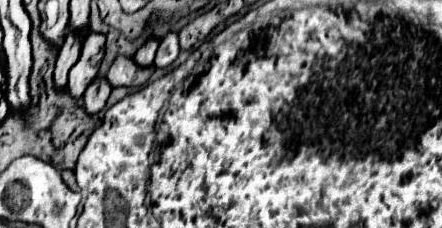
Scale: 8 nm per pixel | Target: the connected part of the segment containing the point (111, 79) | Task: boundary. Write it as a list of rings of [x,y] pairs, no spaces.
[[[117,57],[107,73],[107,83],[111,85],[111,89],[115,89],[115,87],[141,87],[143,83],[147,83],[153,69],[155,67],[143,69],[143,67],[137,67],[133,63],[133,59]]]

